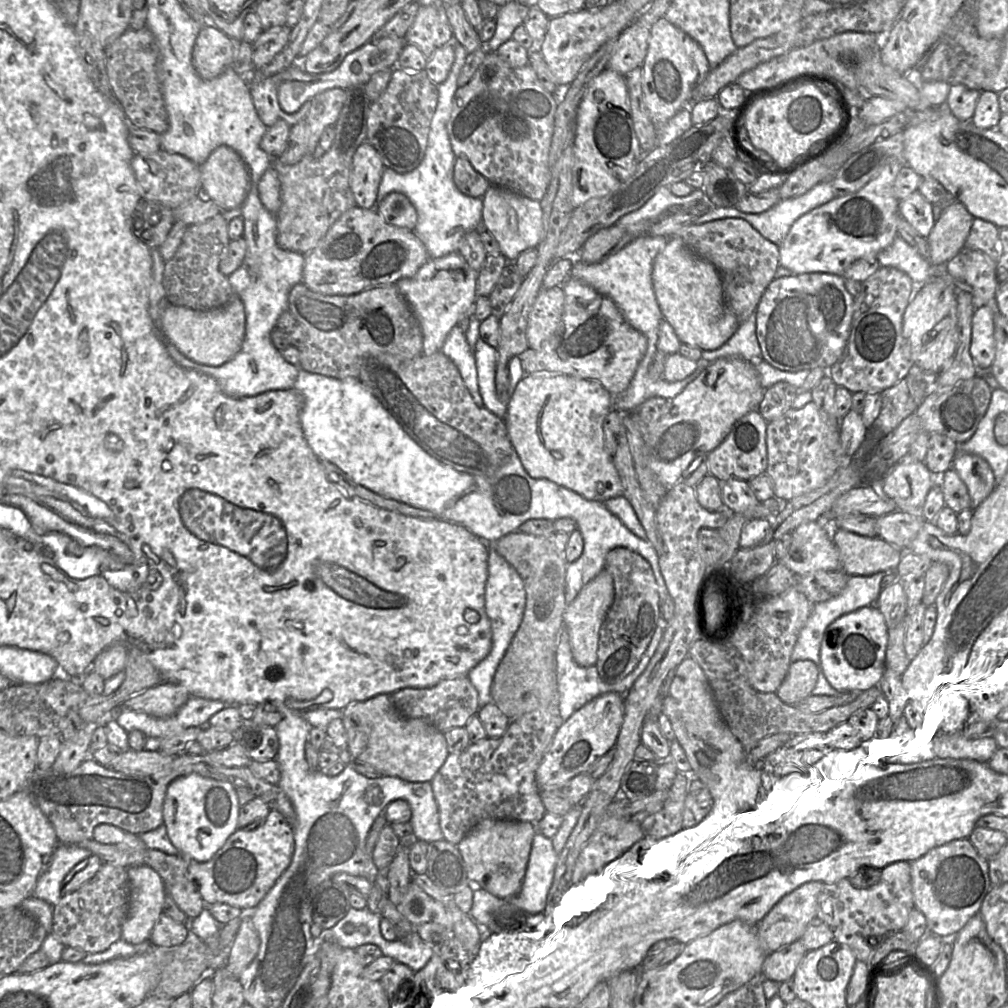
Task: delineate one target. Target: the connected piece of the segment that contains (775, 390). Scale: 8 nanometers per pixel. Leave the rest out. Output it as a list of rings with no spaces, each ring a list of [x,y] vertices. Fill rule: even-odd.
[[[777,382],[767,388],[759,404],[758,412],[770,423],[786,414],[798,395],[798,389],[787,382]]]

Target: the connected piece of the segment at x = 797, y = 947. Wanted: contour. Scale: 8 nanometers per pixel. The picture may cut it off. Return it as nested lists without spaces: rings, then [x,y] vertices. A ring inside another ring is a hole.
[[[800,940],[767,953],[761,969],[762,977],[777,983],[791,980],[806,953]]]

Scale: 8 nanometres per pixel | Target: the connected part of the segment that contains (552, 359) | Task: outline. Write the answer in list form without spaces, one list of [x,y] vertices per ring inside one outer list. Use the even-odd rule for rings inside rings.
[[[571,275],[562,284],[564,311],[556,332],[540,349],[528,347],[519,357],[526,374],[563,374],[599,382],[613,397],[629,386],[647,349],[644,334],[632,327],[616,304]]]

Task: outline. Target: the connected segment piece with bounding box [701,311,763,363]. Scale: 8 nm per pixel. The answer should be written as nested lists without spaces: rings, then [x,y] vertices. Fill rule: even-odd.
[[[756,311],[740,324],[738,330],[725,344],[712,351],[702,350],[701,357],[708,362],[719,358],[742,358],[751,363],[762,361],[756,337]]]

